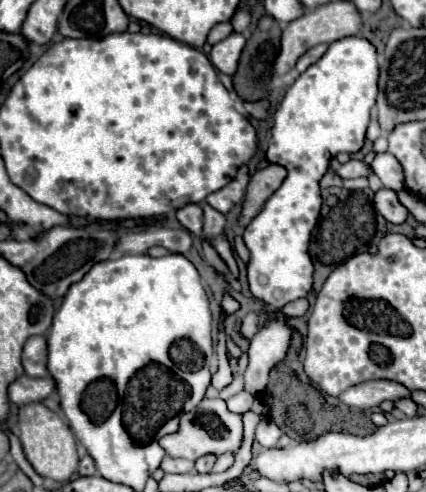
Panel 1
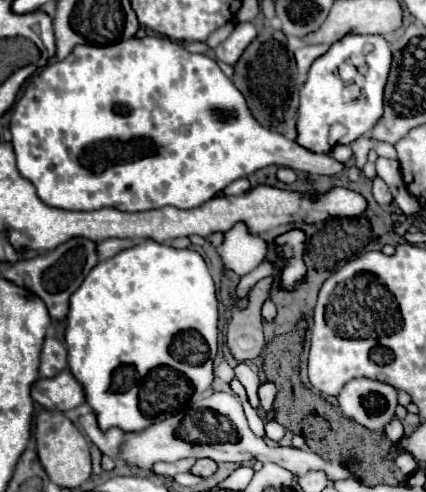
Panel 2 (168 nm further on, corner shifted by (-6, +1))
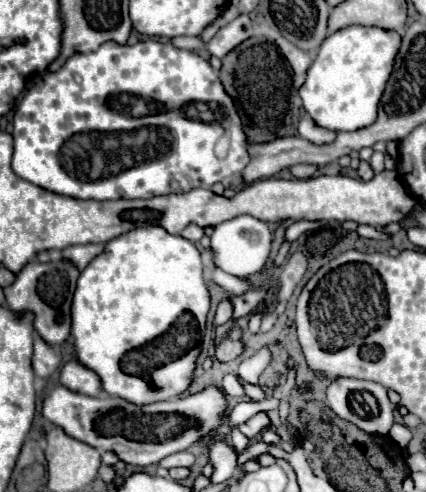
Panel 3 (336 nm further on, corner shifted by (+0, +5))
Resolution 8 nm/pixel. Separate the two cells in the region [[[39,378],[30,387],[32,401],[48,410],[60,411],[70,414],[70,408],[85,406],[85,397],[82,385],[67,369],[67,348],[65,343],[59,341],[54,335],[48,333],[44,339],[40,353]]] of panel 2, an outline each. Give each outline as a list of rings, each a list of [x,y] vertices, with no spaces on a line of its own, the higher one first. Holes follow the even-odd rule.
[[[48,333],[40,353],[39,377],[50,378],[67,369],[67,348],[54,335]]]
[[[69,369],[62,370],[50,378],[39,377],[30,387],[32,401],[48,410],[70,414],[70,408],[85,406],[82,385],[79,384]]]

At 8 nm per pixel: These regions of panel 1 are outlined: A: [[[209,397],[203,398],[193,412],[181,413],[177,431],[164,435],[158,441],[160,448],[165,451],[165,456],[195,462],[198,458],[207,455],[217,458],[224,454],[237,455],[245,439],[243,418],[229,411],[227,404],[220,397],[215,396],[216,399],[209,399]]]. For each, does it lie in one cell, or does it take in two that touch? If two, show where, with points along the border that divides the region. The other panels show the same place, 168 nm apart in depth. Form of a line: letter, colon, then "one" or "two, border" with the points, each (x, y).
A: one

